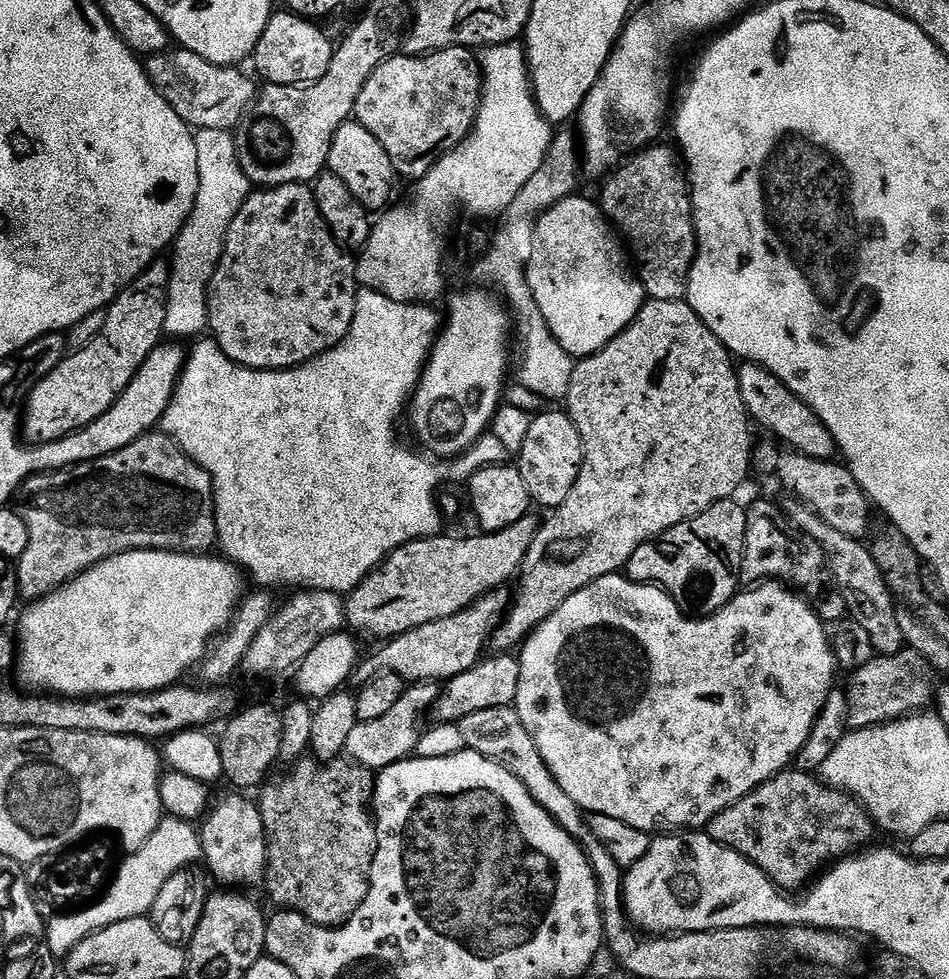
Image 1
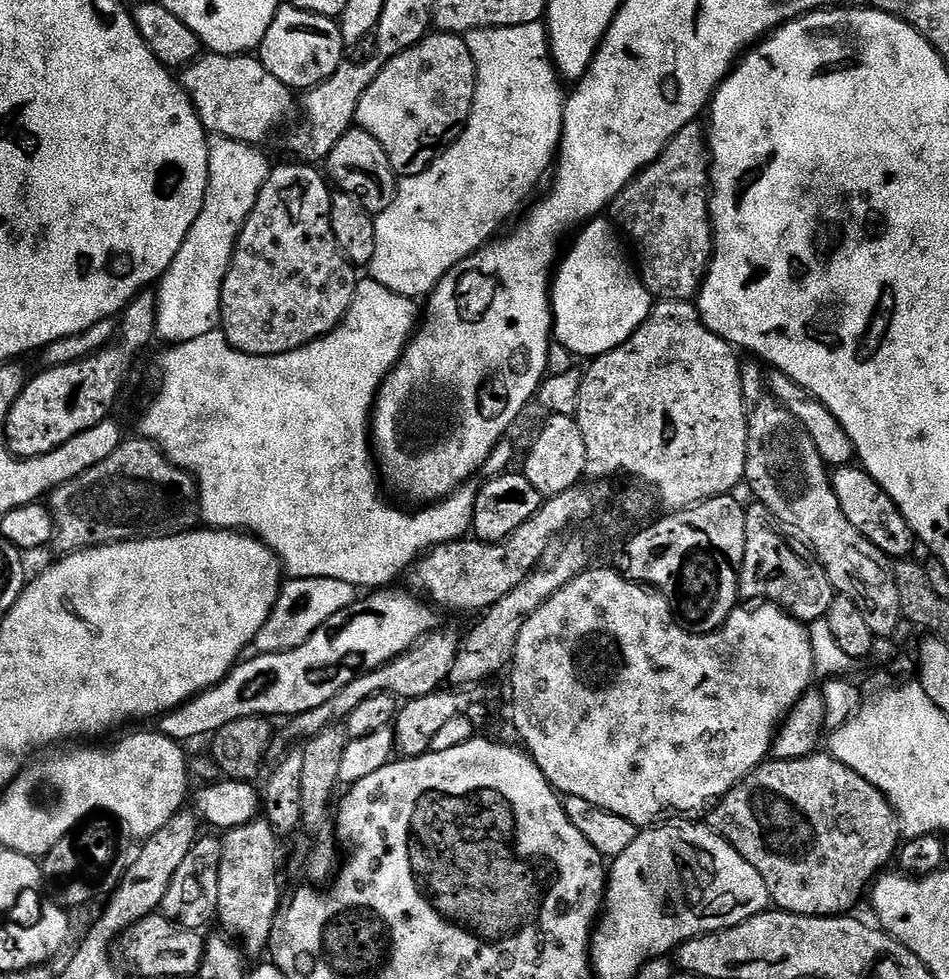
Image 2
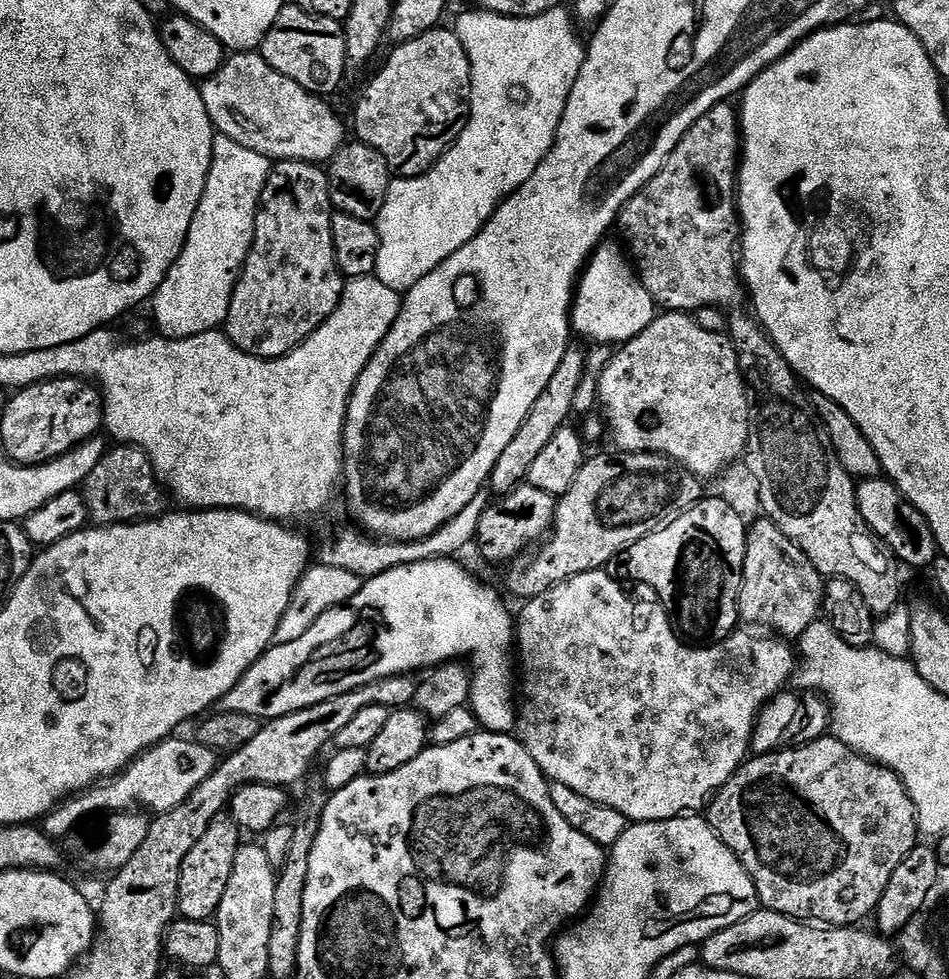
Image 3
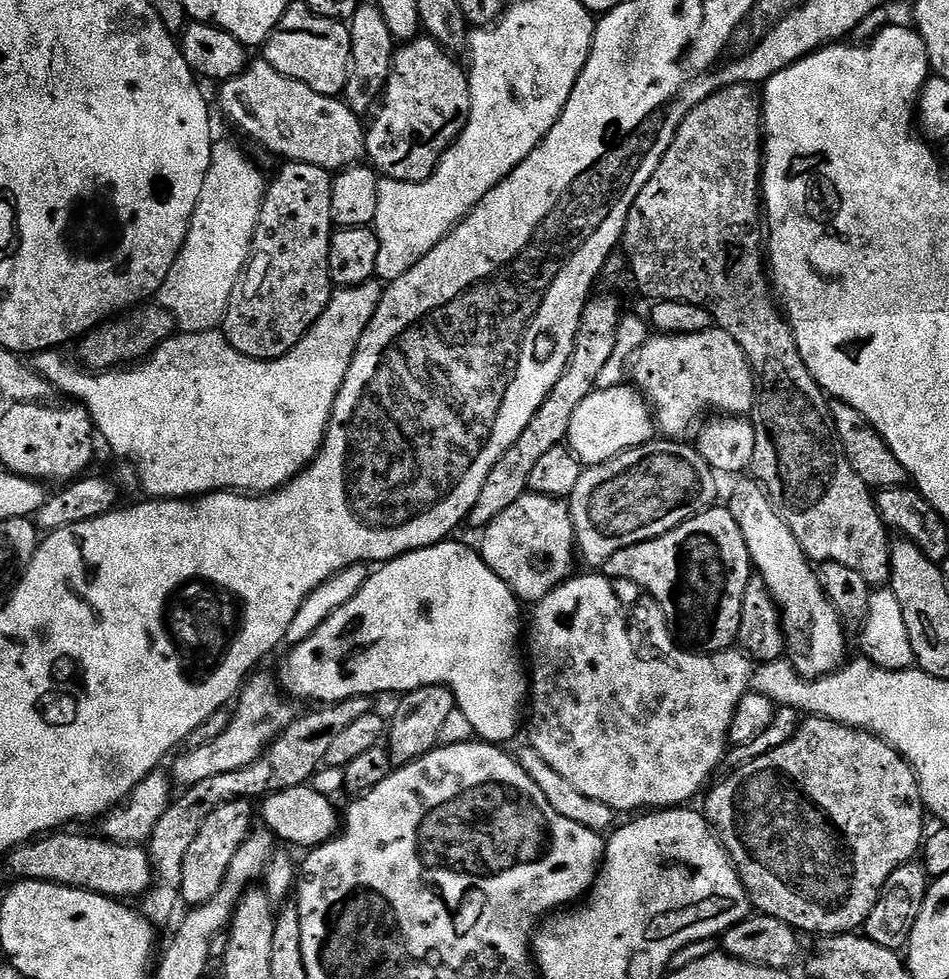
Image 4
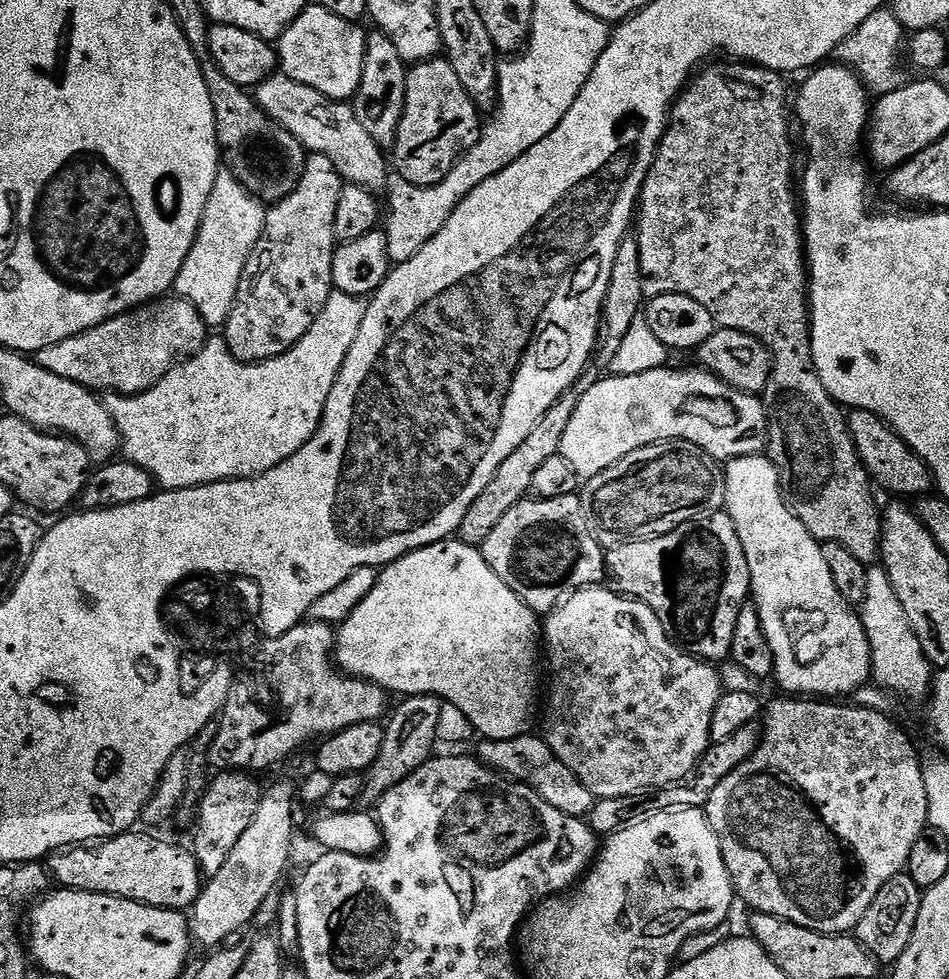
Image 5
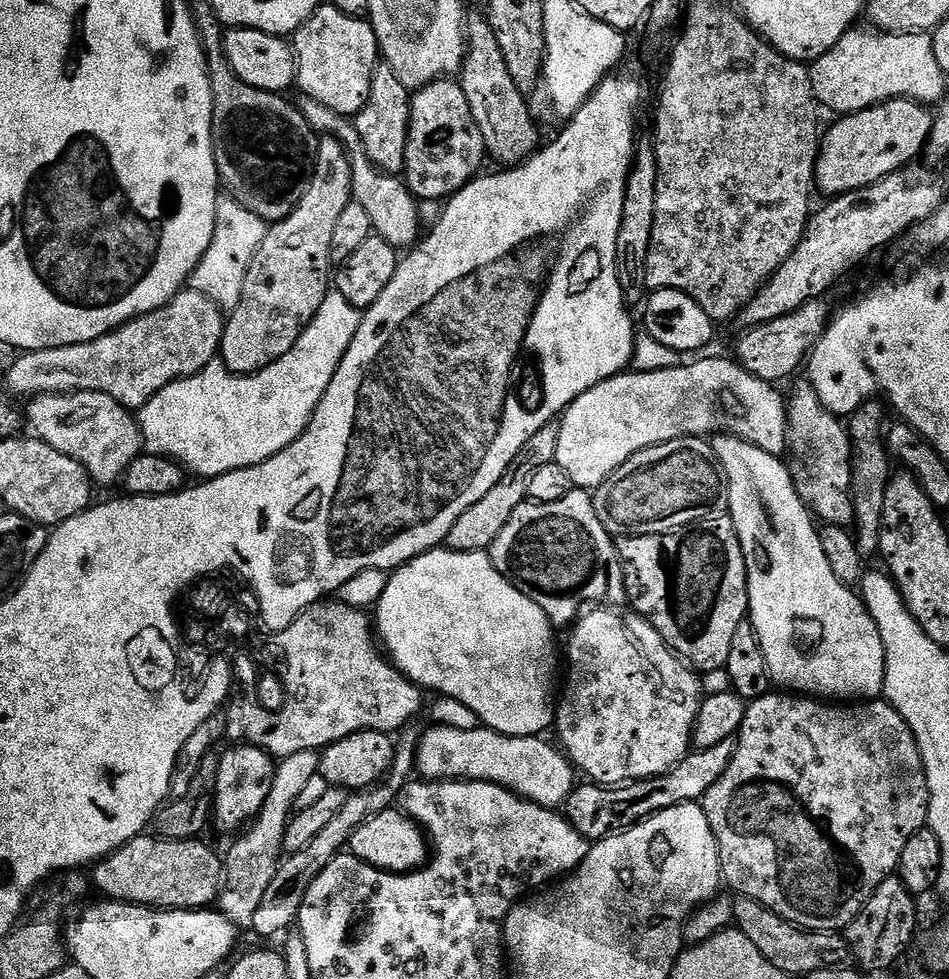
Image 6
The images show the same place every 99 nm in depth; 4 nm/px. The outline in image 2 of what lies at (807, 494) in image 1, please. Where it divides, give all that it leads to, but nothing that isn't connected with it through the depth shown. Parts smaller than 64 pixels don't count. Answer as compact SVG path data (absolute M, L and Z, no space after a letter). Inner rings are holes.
M845 466L831 473L832 489L838 498L838 506L846 516L850 526L858 530L878 550L889 558L908 558L913 555L914 537L912 527L894 501L870 478L870 474L859 466Z

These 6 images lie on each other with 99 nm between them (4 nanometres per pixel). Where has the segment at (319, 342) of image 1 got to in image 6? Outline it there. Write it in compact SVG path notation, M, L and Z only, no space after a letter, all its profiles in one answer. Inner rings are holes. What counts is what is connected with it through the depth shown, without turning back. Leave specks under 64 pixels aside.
M321 135L316 145L314 174L306 194L302 194L302 202L294 206L294 210L285 220L275 221L269 227L266 238L262 238L262 246L258 246L250 262L250 270L246 270L246 286L242 286L242 298L227 317L218 353L219 359L237 376L261 372L266 366L278 362L282 354L290 354L294 342L298 342L298 338L306 330L308 323L316 317L316 311L328 297L330 273L334 268L330 258L334 225L338 222L342 210L346 210L346 206L353 203L349 155L347 147L335 136Z

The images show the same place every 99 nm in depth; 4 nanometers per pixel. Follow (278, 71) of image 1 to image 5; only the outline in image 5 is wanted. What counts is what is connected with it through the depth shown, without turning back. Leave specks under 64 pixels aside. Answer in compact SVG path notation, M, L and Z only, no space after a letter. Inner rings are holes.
M319 2L309 3L298 18L278 38L278 68L283 75L294 82L302 82L302 86L310 86L318 90L318 94L326 94L326 98L341 102L351 101L362 82L362 62L366 54L366 32L360 29L359 23L338 18L338 14L330 14Z

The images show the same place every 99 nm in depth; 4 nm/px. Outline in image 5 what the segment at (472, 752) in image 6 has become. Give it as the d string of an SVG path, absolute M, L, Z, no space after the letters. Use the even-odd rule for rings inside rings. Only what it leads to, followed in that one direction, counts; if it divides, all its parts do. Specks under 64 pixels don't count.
M525 734L509 740L481 739L478 759L481 764L510 780L516 780L519 784L529 784L543 800L550 802L550 806L554 806L554 810L562 810L562 814L567 816L587 817L594 803L590 790L586 790L586 786L578 782L574 770L558 762L554 750L550 750L550 746L543 738L532 735Z

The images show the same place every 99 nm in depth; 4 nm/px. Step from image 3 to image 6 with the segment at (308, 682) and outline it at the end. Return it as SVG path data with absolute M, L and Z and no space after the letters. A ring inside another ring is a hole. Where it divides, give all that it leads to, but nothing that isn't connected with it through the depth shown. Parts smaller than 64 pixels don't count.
M441 546L432 549L431 552L424 552L420 556L414 557L409 564L395 569L388 577L388 585L382 598L374 605L374 632L392 665L407 680L417 684L422 690L433 688L433 693L458 698L458 702L470 706L470 710L474 710L474 714L478 714L483 727L492 728L504 736L540 736L544 734L547 728L549 731L553 727L558 703L558 680L556 684L557 633L546 618L542 606L538 606L538 602L530 602L530 598L526 598L526 594L522 594L522 590L514 587L492 564L492 558L488 552L450 552L447 547Z

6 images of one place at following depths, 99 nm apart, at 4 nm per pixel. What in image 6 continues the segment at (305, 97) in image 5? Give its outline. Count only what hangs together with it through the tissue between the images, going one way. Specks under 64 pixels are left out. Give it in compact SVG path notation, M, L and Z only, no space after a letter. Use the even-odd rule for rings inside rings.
M307 98L301 101L298 104L300 113L306 118L306 122L310 122L314 131L325 136L335 136L337 140L347 142L346 147L350 153L348 161L352 167L352 198L358 206L363 206L367 210L373 233L381 236L386 242L390 242L397 250L411 249L422 236L422 231L420 232L421 205L408 189L407 183L400 176L387 176L385 172L380 172L373 166L370 158L360 146L358 130L349 117L340 116L334 110L330 110L330 106L322 106L322 102L314 102Z

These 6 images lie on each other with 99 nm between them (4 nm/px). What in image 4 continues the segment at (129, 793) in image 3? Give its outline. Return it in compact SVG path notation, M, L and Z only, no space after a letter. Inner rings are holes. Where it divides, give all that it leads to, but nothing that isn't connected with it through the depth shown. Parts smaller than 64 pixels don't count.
M263 670L249 675L231 709L232 720L226 726L226 730L222 730L222 734L218 734L214 742L206 742L206 746L181 751L175 757L177 760L171 761L173 764L172 768L170 767L170 775L173 781L177 785L189 786L202 782L206 778L215 778L220 774L228 774L231 771L242 770L243 767L250 766L263 755L274 740L291 726L292 721L298 715L298 709L295 706L297 707L291 699L281 694L277 681L268 680Z

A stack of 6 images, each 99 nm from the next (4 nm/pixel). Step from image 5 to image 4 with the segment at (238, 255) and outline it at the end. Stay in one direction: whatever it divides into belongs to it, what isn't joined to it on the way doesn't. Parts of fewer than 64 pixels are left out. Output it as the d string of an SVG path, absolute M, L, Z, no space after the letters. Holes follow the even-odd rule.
M217 139L212 145L212 166L206 176L203 194L200 195L200 201L192 215L188 236L158 293L160 307L175 318L184 332L210 332L223 325L230 298L244 274L244 269L248 267L249 256L254 251L256 227L260 221L265 191L266 179L256 169L255 162L234 141Z

